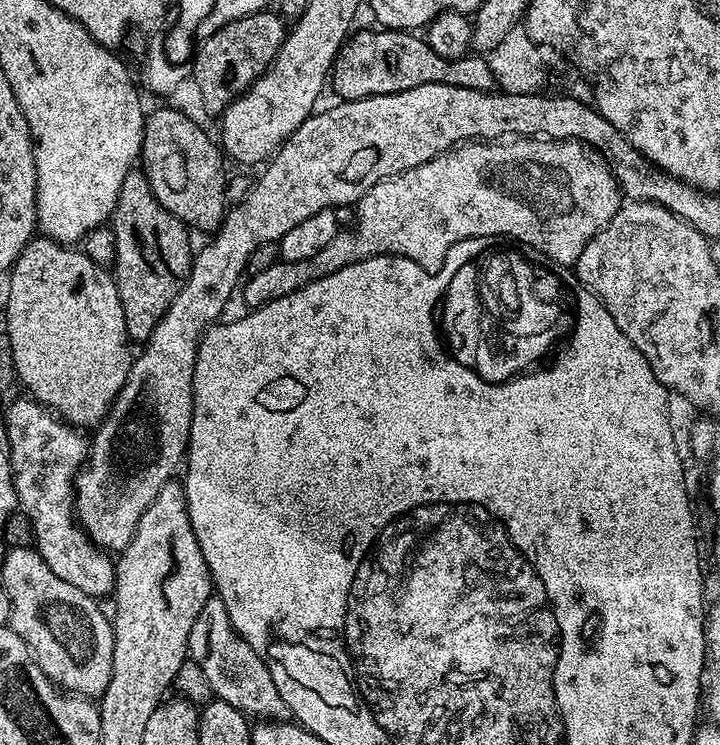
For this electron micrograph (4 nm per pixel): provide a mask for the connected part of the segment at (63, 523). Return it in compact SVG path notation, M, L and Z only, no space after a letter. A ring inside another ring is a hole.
M34 399L16 400L8 408L8 441L12 447L12 481L16 491L16 503L30 518L34 530L34 545L37 554L70 586L82 590L82 594L93 598L111 597L116 591L116 566L113 557L88 538L74 515L74 485L76 476L88 461L89 441L81 429L60 419L55 412L47 409Z

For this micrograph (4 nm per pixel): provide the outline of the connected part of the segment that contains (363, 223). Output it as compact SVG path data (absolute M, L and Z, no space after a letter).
M505 138L499 142L465 142L449 148L441 156L422 166L379 180L361 200L356 201L356 225L352 232L341 230L314 258L277 260L261 273L251 274L242 284L244 300L249 309L261 308L274 298L286 298L326 274L334 274L342 266L350 266L371 256L405 256L425 270L435 273L446 250L466 238L479 241L483 236L509 236L509 241L540 252L552 264L575 265L586 242L597 236L614 218L622 203L620 187L612 176L612 169L597 158L585 145L575 140L547 138Z

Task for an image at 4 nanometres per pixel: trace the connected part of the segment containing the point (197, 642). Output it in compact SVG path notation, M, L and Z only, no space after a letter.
M213 598L202 606L202 614L194 618L194 630L190 630L188 639L190 659L206 674L206 682L210 682L212 695L217 700L230 702L230 706L240 709L249 717L259 718L264 722L284 722L290 713L286 702L282 702L282 694L278 694L278 686L274 686L274 678L270 678L270 670L266 662L238 633L226 614L226 606Z

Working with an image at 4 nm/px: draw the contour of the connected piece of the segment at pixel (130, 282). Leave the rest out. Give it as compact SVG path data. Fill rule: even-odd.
M140 170L126 174L126 182L122 182L116 208L110 217L110 226L114 230L116 247L114 279L126 318L128 339L146 342L170 302L174 302L188 281L194 255L194 247L188 241L190 232L179 218L162 207L158 198L154 198L154 190L150 190L150 182Z

